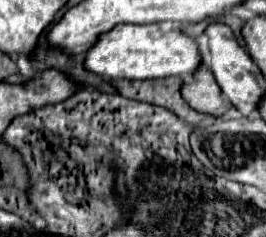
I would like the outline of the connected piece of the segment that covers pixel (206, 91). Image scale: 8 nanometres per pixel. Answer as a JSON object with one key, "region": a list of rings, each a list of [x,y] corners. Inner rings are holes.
{"region":[[[202,66],[196,74],[194,84],[184,84],[182,86],[182,96],[186,98],[192,108],[200,112],[210,112],[214,116],[224,116],[230,108],[230,104],[220,96],[220,88],[214,80],[214,76],[208,72],[206,66]]]}

